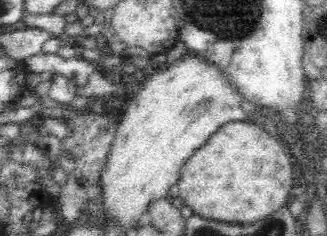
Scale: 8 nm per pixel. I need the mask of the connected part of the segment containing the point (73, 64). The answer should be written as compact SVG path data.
M38 54L38 56L22 60L22 64L26 66L26 70L30 74L50 72L52 76L64 76L64 78L78 82L80 88L86 86L88 76L94 70L100 70L98 64L94 64L94 62L90 64L90 62L78 60L78 58L60 58L58 54Z

